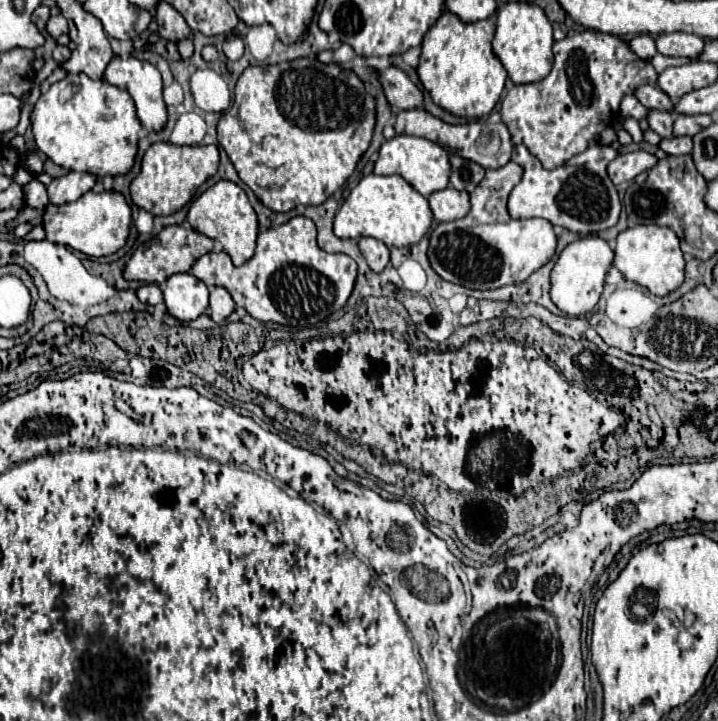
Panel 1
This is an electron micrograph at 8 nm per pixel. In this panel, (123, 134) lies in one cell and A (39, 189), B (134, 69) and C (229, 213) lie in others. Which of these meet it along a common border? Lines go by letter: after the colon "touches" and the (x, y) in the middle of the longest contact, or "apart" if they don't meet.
A: apart
B: touches (130, 98)
C: apart

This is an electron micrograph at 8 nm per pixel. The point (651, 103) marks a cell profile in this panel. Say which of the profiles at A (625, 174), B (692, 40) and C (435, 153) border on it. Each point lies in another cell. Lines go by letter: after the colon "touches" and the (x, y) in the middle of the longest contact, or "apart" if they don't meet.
A: apart
B: apart
C: apart

